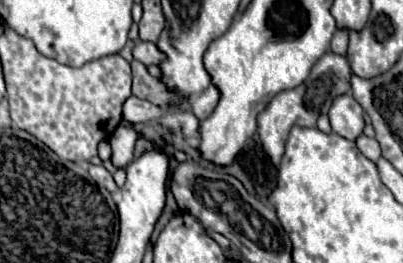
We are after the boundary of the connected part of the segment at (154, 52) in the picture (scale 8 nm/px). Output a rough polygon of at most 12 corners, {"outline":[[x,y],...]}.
{"outline":[[137,42],[133,58],[149,64],[159,64],[163,54],[153,42]]}

